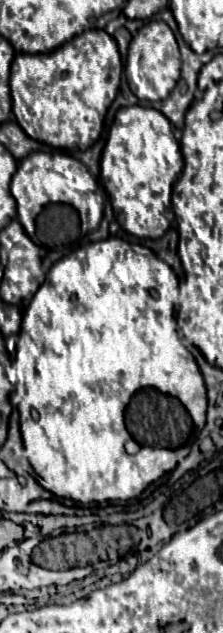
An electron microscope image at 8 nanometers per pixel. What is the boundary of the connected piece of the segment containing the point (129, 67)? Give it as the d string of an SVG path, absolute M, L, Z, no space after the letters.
M154 19L134 35L128 47L124 73L128 79L128 87L138 99L158 101L168 97L168 93L180 79L180 51L172 29L164 21Z

